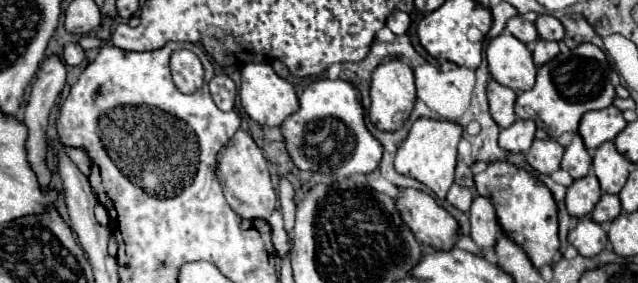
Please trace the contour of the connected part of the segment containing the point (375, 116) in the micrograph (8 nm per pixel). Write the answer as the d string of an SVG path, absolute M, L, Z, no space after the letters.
M398 57L384 59L372 73L372 85L370 85L370 119L372 123L382 129L382 131L396 131L404 125L404 121L410 117L410 111L416 101L416 87L414 87L414 77L412 69L402 63Z

